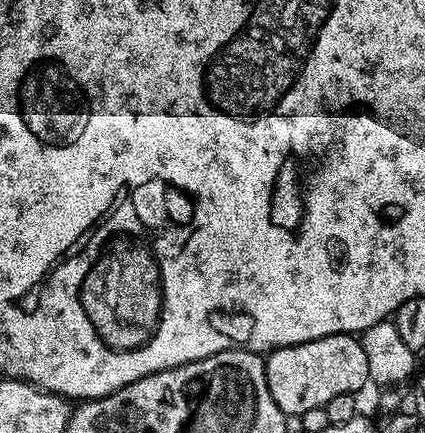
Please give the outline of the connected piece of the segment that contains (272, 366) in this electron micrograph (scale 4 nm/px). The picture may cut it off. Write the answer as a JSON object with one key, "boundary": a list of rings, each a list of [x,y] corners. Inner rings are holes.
{"boundary":[[[331,334],[297,346],[283,346],[267,355],[264,371],[270,396],[285,415],[305,414],[310,408],[324,406],[334,396],[356,394],[370,379],[366,368],[366,352],[360,338],[351,334]]]}

